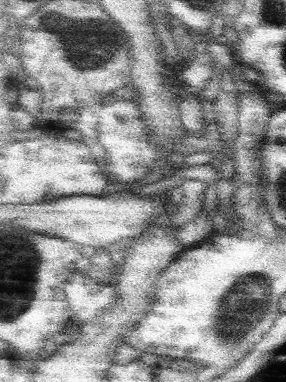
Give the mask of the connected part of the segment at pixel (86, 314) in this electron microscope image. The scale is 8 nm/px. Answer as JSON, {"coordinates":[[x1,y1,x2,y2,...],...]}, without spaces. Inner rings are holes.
{"coordinates":[[75,271,64,284,66,297,71,310,80,324,84,324,96,315,102,314,116,303,118,292,115,285,96,282,88,272]]}

